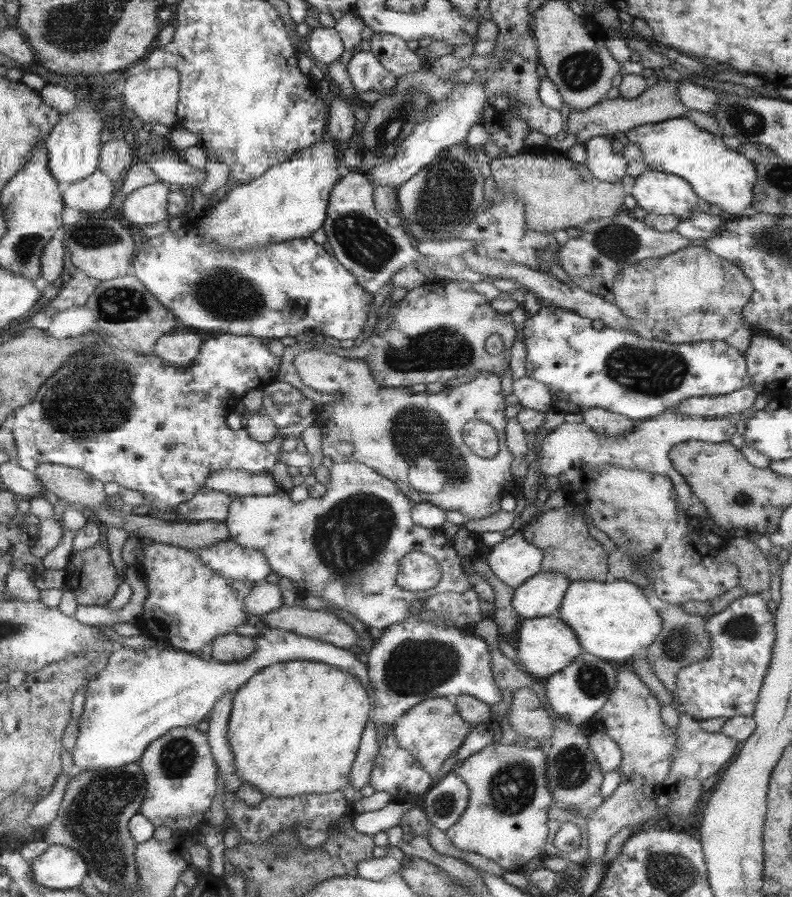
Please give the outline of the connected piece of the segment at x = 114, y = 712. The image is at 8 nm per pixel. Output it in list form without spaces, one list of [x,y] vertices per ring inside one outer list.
[[[258,625],[259,631],[253,640],[258,644],[254,655],[243,662],[221,662],[211,659],[203,660],[198,654],[177,650],[168,647],[159,649],[145,644],[141,647],[131,648],[121,646],[117,642],[110,644],[110,660],[87,684],[84,692],[84,712],[79,719],[80,735],[77,744],[72,750],[72,760],[75,770],[103,770],[127,766],[140,761],[146,753],[147,747],[158,738],[165,736],[171,729],[197,725],[207,720],[216,702],[225,693],[237,692],[247,684],[262,668],[277,664],[278,662],[311,661],[323,662],[341,669],[347,674],[356,676],[370,696],[374,696],[375,687],[371,684],[368,665],[365,659],[341,649],[331,643],[325,643],[310,636],[295,634],[284,628],[272,628]]]

